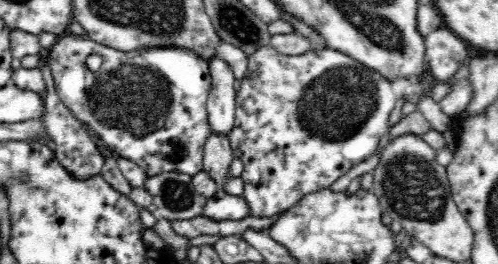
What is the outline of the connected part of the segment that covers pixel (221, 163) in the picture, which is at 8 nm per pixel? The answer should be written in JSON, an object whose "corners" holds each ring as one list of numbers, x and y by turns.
{"corners":[[211,133,205,140,203,153,203,170,217,182,219,189,227,181,233,156,233,148,230,146,228,135]]}

